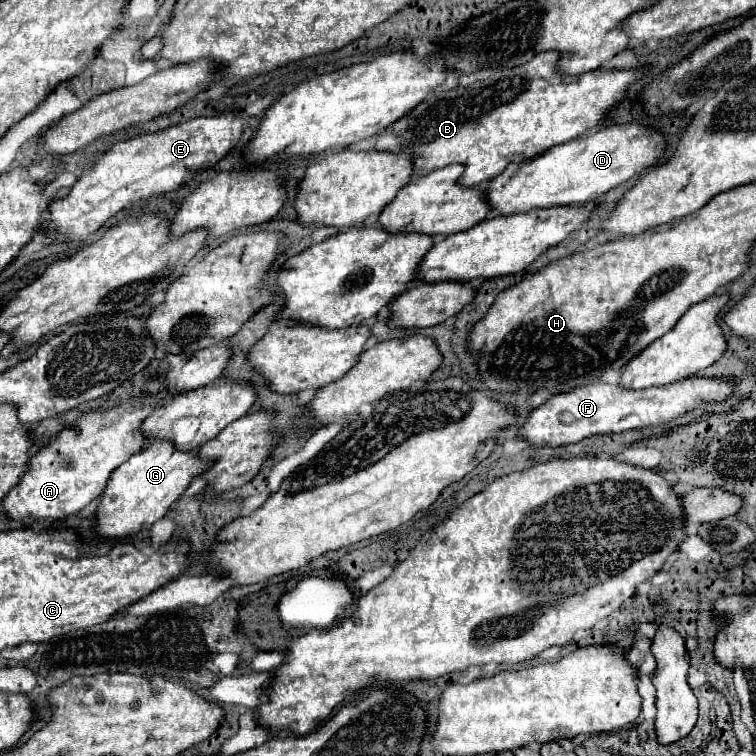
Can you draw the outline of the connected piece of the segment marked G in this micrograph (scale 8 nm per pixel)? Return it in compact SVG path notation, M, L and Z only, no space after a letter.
M156 439L112 473L106 485L108 489L102 493L102 501L98 505L96 533L100 537L124 539L126 535L150 529L152 523L162 519L188 489L188 485L212 463L214 459L202 459L194 451L178 451L174 443L166 439Z

